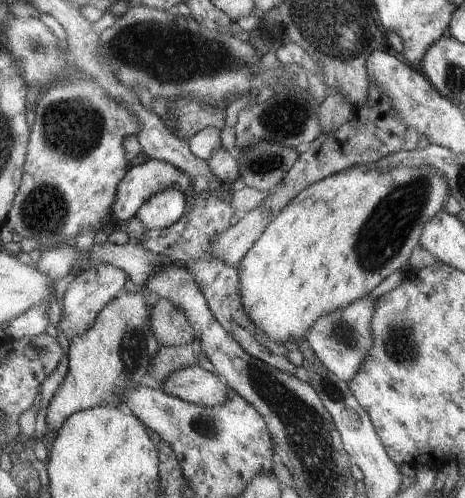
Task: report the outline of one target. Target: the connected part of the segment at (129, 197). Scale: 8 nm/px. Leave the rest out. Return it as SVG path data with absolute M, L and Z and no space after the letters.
M149 160L141 166L135 166L119 186L117 202L113 206L113 222L125 224L125 220L137 216L149 198L171 188L185 190L189 184L193 184L193 178L181 172L175 164Z

